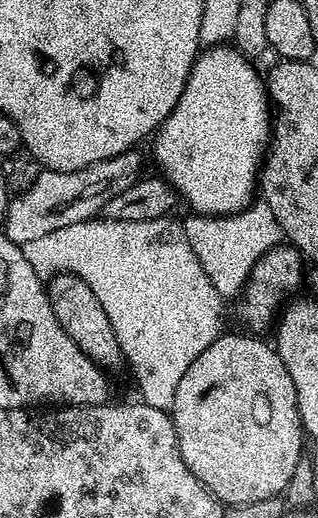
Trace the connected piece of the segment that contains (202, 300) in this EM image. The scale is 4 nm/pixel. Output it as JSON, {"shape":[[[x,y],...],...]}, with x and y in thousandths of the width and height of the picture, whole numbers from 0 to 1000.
{"shape":[[[299,419],[239,434],[201,434],[201,442],[66,471],[66,479],[75,496],[88,496],[88,512],[113,519],[135,542],[173,527],[245,531],[252,542],[302,566],[302,581],[314,581],[327,604],[340,604],[340,620],[352,620],[352,643],[365,643],[393,707],[409,707],[421,722],[421,739],[447,761],[437,763],[443,776],[478,782],[478,790],[535,793],[553,774],[553,743],[566,743],[566,728],[579,728],[591,705],[704,639],[701,571],[679,566],[642,519],[629,519],[629,504],[616,504],[616,488],[604,488],[604,473],[591,473],[591,458],[579,458],[569,429],[547,419],[478,427]]]}

